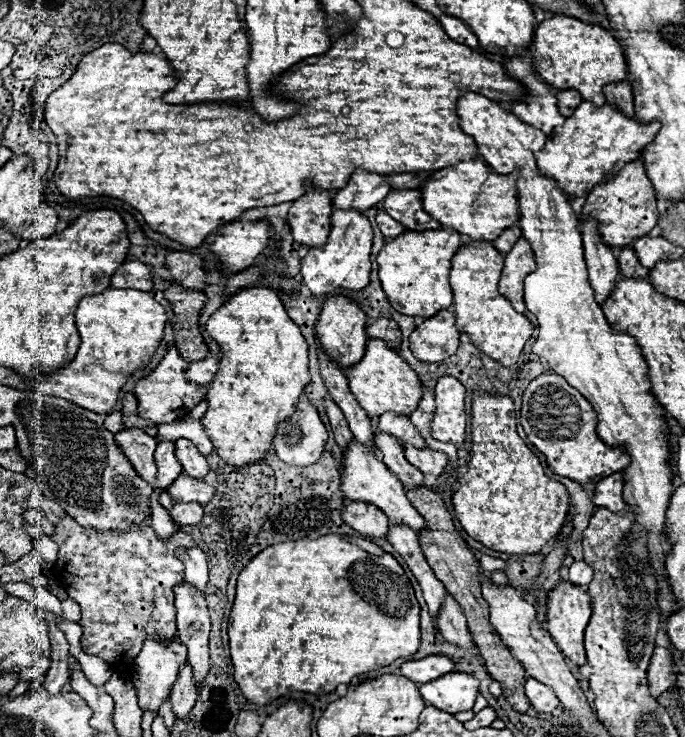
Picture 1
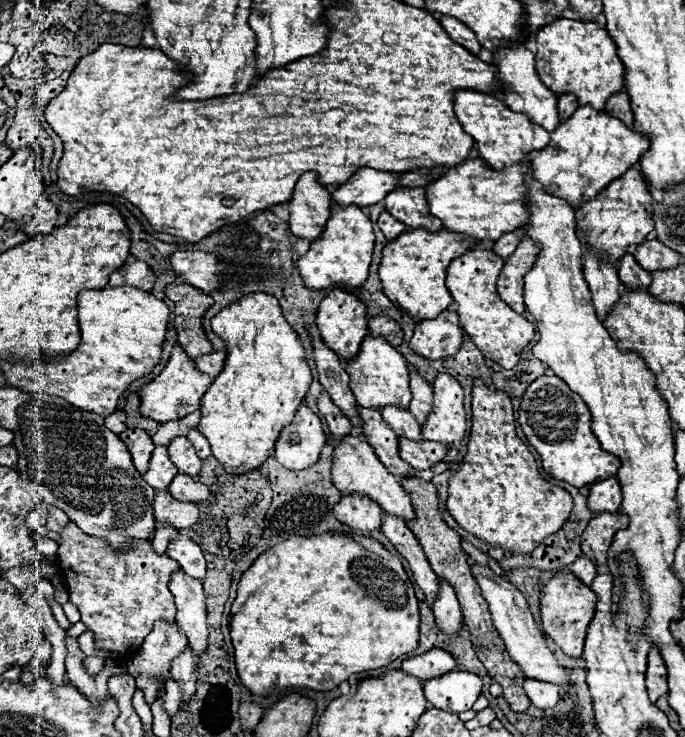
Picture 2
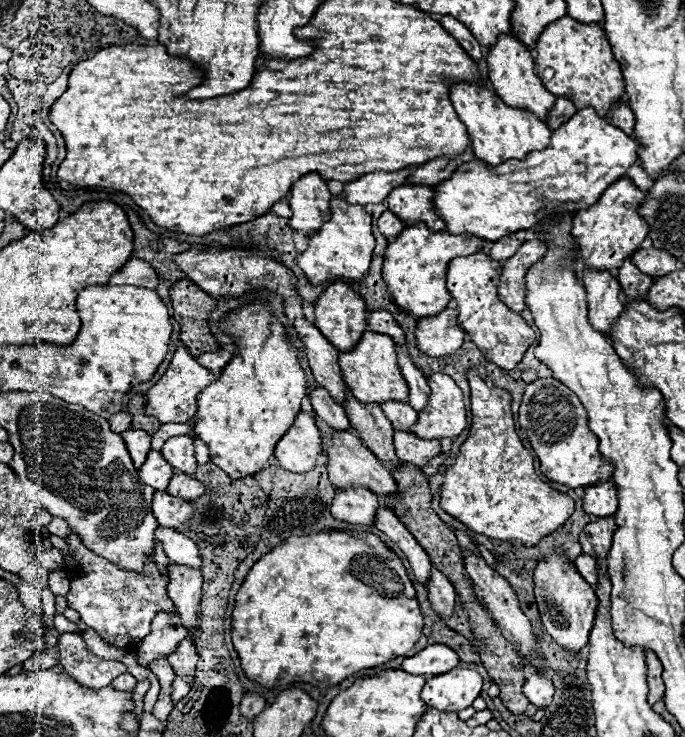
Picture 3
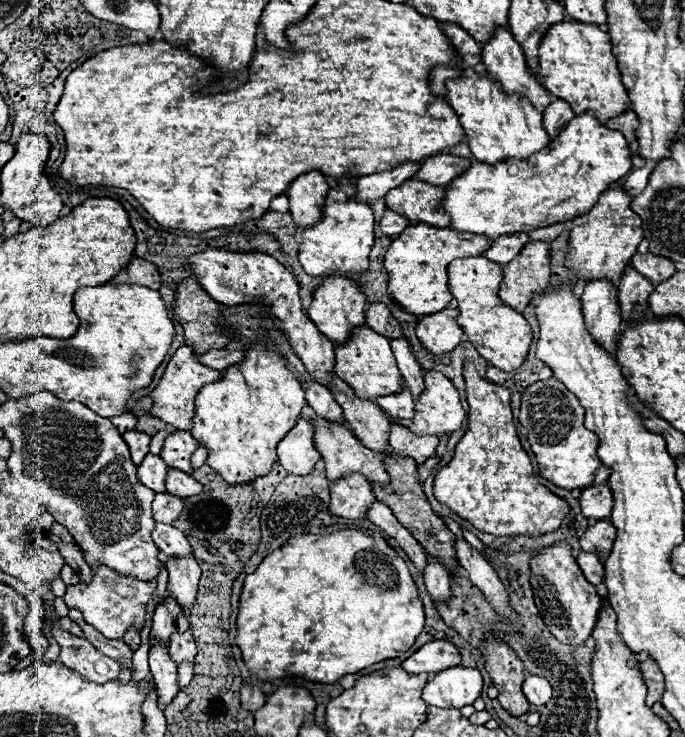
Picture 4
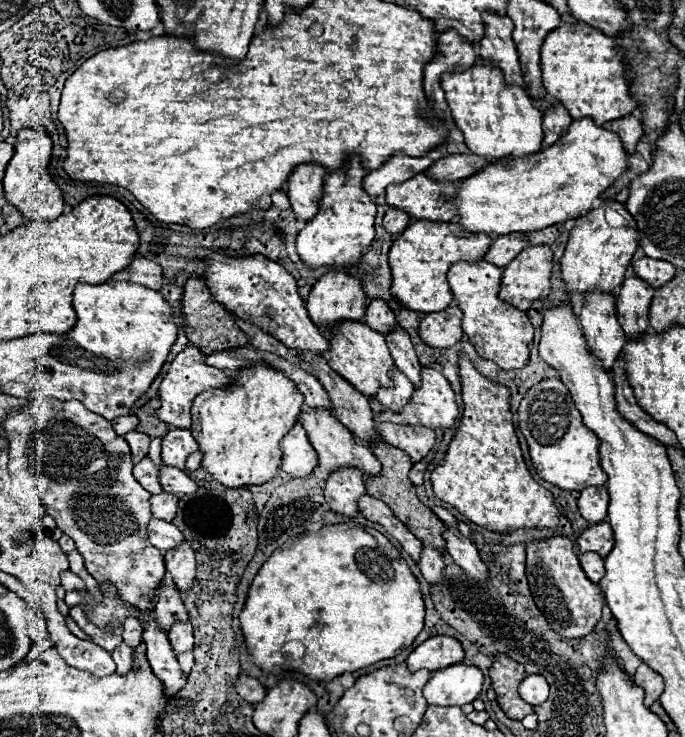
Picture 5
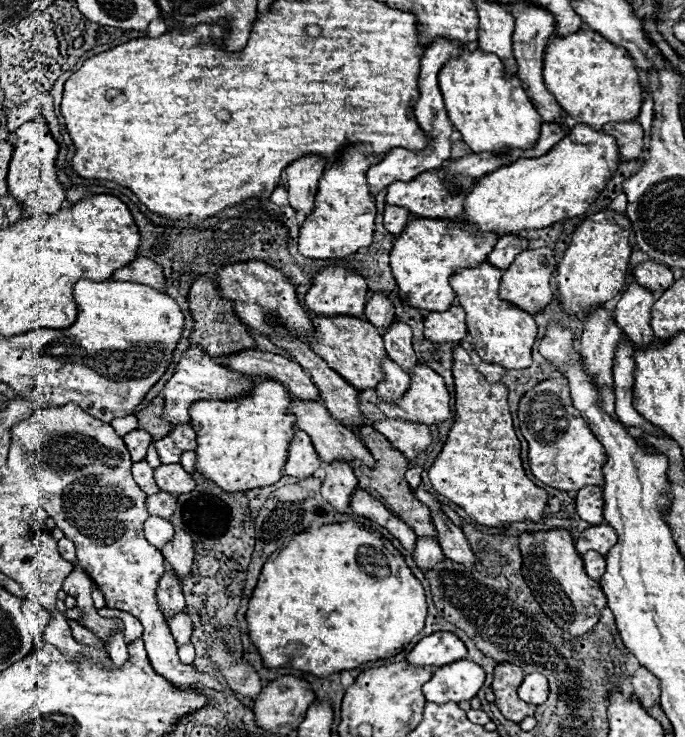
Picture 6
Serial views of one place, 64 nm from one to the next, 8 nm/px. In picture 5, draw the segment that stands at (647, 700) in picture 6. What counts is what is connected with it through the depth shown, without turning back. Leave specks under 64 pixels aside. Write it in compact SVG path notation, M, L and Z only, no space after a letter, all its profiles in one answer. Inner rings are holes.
M640 664L640 668L638 668L636 674L634 674L634 680L636 680L638 686L644 688L644 692L646 692L644 706L650 708L650 706L660 698L662 690L664 690L664 684L662 684L660 674L652 672L652 668L650 668L648 664Z

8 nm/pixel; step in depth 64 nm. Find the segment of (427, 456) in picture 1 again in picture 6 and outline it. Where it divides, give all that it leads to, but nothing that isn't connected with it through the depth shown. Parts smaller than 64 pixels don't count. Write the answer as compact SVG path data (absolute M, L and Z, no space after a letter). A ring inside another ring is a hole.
M380 420L374 422L372 428L384 434L390 444L400 450L408 460L416 460L420 452L424 452L432 444L432 434L428 426L420 426L414 422L402 420Z

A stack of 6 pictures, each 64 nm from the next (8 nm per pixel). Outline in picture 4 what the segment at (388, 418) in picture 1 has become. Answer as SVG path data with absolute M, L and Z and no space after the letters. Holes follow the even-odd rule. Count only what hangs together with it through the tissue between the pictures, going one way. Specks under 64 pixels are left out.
M406 384L400 394L380 396L380 398L376 398L376 402L392 418L398 418L398 420L412 420L414 418L414 402L412 402L412 394Z

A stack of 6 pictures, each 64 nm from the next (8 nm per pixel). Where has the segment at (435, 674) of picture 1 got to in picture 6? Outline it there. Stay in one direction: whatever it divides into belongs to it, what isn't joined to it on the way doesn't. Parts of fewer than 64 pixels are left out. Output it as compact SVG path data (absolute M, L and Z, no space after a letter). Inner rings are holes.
M436 632L436 634L422 638L412 648L406 660L412 666L440 668L440 666L452 664L456 660L464 660L464 658L466 658L466 646L458 636L450 632Z

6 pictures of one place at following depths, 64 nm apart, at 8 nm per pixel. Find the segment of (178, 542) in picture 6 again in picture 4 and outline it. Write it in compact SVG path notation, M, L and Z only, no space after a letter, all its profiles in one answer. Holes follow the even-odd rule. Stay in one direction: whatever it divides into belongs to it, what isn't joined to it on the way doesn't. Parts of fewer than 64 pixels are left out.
M168 556L166 568L170 574L166 594L176 598L182 612L190 616L190 608L196 602L196 594L198 594L198 584L200 584L200 574L202 574L200 566L196 564L192 556L190 558Z

